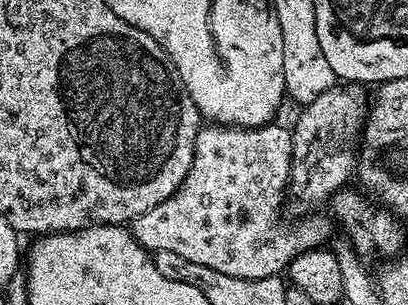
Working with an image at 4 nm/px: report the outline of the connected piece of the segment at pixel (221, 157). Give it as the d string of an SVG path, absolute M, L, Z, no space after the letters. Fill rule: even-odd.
M203 125L196 136L192 168L181 188L164 200L164 204L148 208L148 212L129 223L128 229L136 241L151 252L176 252L184 256L184 260L192 260L192 264L204 264L204 268L216 268L216 272L224 272L224 276L244 280L281 275L302 252L325 247L329 243L326 241L330 238L330 222L322 212L311 213L311 218L303 222L282 222L282 194L284 198L288 190L293 140L291 131L278 125Z

